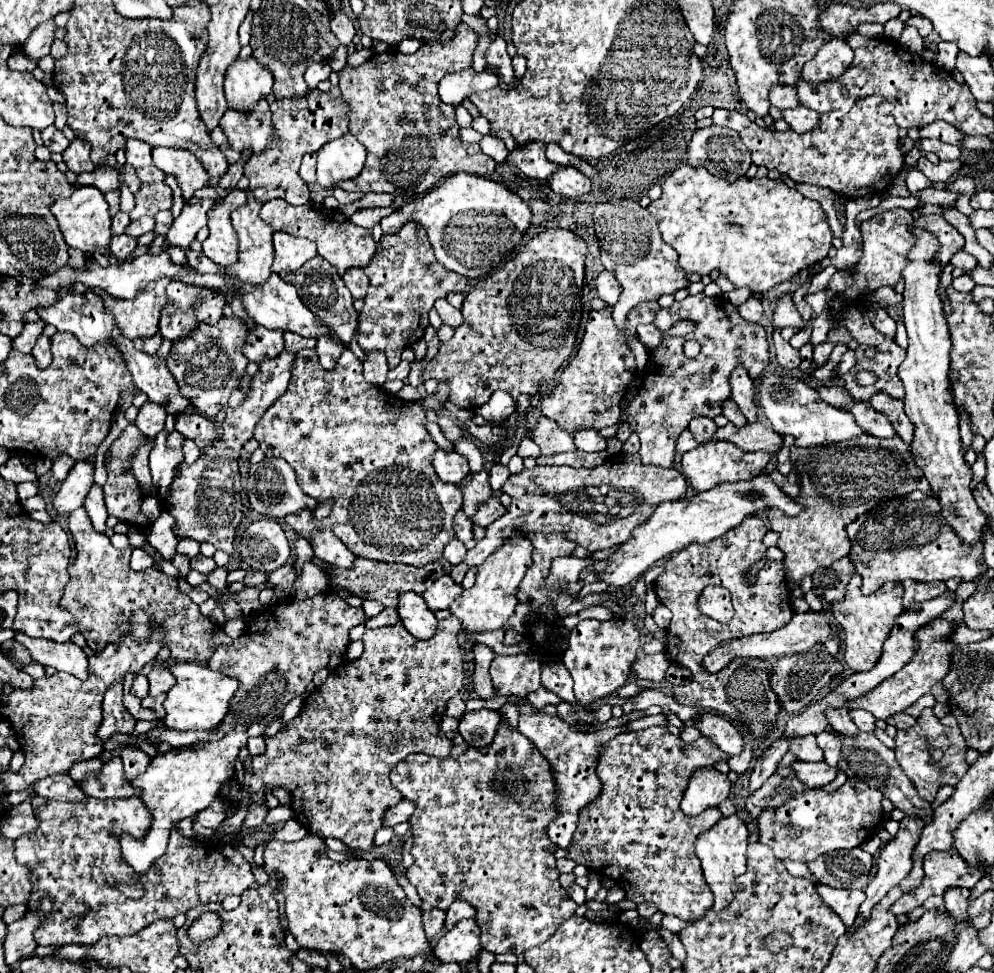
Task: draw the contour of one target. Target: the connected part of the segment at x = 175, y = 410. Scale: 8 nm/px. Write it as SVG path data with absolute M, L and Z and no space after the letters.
M116 329L116 337L120 337L120 351L128 361L128 369L132 373L134 385L142 389L150 401L166 403L166 409L170 415L184 413L188 407L188 401L180 397L176 379L168 371L166 363L158 355L148 355L144 351L134 349L132 341L122 337L118 329Z

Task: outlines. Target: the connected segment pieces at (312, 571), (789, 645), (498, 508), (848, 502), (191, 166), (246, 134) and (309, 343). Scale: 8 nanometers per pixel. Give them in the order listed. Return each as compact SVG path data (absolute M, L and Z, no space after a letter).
M308 563L304 565L304 571L302 575L296 579L296 585L294 585L294 597L314 597L316 593L320 591L326 591L326 585L328 585L328 575L324 569L320 569L318 565L314 563Z
M794 613L794 617L790 619L788 625L784 625L782 629L776 629L772 633L758 633L758 635L750 635L750 637L742 637L736 641L730 641L728 645L720 645L720 649L714 649L706 659L704 659L704 669L708 669L710 673L718 673L720 669L724 669L724 665L728 665L728 661L736 659L736 657L752 657L752 659L780 659L792 653L802 653L808 651L812 645L826 641L826 637L830 635L830 625L818 615L818 613Z
M490 497L484 505L480 505L480 513L476 513L476 517L472 521L476 525L480 525L480 527L486 527L492 521L496 521L496 517L500 517L504 513L506 513L506 507L500 503L500 499L498 497Z
M898 435L892 439L856 437L852 445L792 447L790 461L802 477L802 491L796 501L804 505L804 513L788 517L780 509L770 509L768 519L770 529L780 533L778 549L784 553L786 579L794 583L848 555L850 541L844 529L856 515L874 509L882 499L904 497L916 489L932 495L924 473L916 469L908 445Z
M154 147L152 157L158 169L164 173L172 173L178 177L182 197L188 201L192 193L208 183L208 173L200 161L188 149L172 149L172 147Z
M258 101L252 113L236 113L234 109L228 109L220 125L228 135L228 143L238 153L248 151L252 155L260 155L274 141L272 111L266 101Z
M284 333L284 343L286 343L288 351L296 351L296 353L306 349L306 347L314 347L316 345L316 341L308 339L308 337L300 337L296 333Z

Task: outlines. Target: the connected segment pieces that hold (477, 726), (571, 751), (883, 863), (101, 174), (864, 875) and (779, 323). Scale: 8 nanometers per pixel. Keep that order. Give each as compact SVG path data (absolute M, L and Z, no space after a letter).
M480 709L472 713L464 713L458 733L470 747L486 747L492 743L496 729L500 723L500 713L492 709Z
M520 715L518 731L522 735L526 735L540 749L540 753L548 759L548 763L552 767L554 781L556 781L556 787L560 793L560 801L556 801L556 805L560 805L560 817L556 821L552 821L552 825L548 825L548 837L552 837L552 841L558 847L566 849L576 831L580 809L584 809L586 805L590 805L592 801L596 801L600 797L602 783L600 783L600 777L596 775L596 765L598 765L602 745L620 733L628 733L630 729L612 727L612 729L600 729L600 731L576 731L560 717Z
M906 815L900 821L900 831L890 843L884 845L876 861L878 871L870 881L870 885L866 887L866 901L860 907L862 917L868 917L872 907L912 871L912 849L918 841L922 827L924 821L920 817Z
M96 167L92 173L78 175L76 187L80 187L80 185L94 185L102 193L108 193L108 191L120 189L122 179L124 179L124 173L120 169L116 169L116 167Z
M860 847L840 849L810 861L808 869L824 885L836 889L864 889L870 881L872 855Z
M784 295L784 297L778 299L778 305L776 305L774 315L772 315L772 325L778 327L778 329L784 329L784 327L802 329L804 321L802 321L798 309L794 307L792 295Z

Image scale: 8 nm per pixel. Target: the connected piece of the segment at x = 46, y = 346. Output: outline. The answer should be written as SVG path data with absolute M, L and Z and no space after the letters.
M40 335L34 349L32 349L32 355L36 359L36 365L40 369L46 369L50 363L52 363L52 351L50 351L50 337L46 335Z

